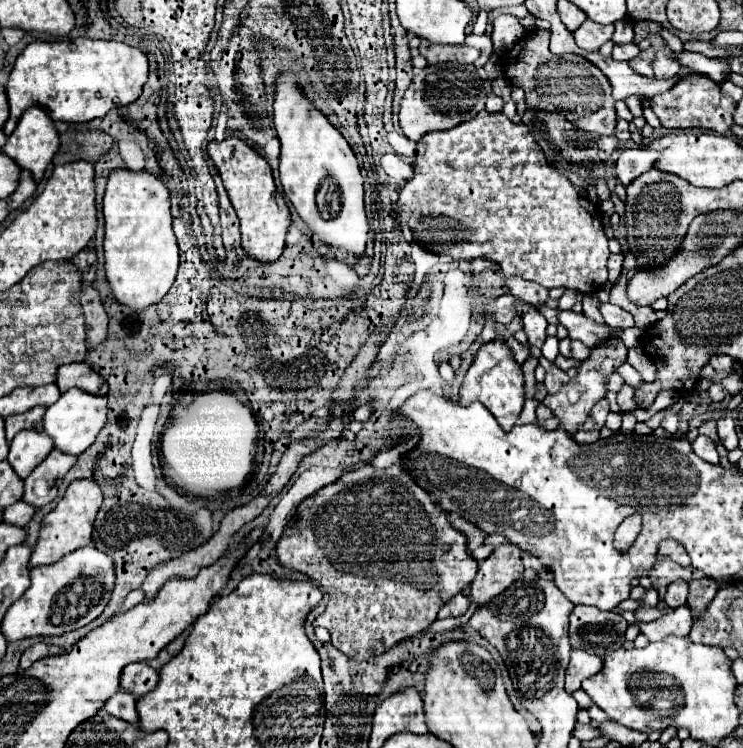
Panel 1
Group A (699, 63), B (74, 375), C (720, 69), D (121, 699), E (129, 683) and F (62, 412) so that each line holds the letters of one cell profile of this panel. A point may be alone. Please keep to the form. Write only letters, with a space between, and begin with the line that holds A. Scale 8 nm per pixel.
A C
B
D
E
F

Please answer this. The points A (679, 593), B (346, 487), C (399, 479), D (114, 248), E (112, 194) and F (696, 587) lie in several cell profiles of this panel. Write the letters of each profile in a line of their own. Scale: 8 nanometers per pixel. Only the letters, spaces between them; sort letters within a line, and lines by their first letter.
A
B C
D E
F

